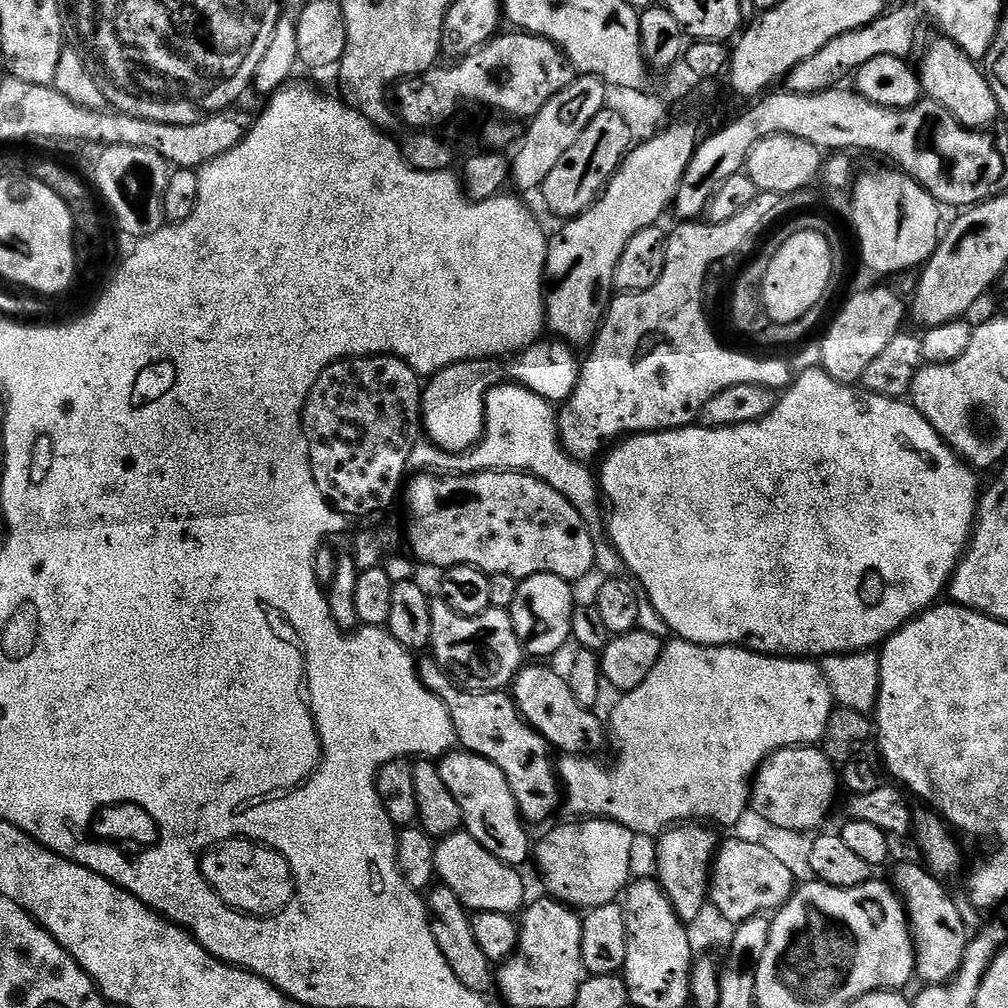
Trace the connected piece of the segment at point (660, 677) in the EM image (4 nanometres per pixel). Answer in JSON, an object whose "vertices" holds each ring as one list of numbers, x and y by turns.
{"vertices":[[672,638,664,645,657,665,650,670,646,680,636,689,630,689,620,696,616,709,610,720,610,744,616,747,616,768,608,764,599,764,599,759,591,755,564,756,558,764,558,775,566,789,566,808,576,818,599,818,613,820,626,826,637,837,659,837,670,828,685,822,707,822,709,825,736,824,750,812,750,785,760,765,777,752,779,748,795,748,797,746,816,746,823,741,826,722,830,722,830,714,834,701,830,694,830,686,822,674,819,663,808,658,789,658,786,656,764,656,760,652,749,652,747,647,711,648,705,644,691,644,688,640]]}

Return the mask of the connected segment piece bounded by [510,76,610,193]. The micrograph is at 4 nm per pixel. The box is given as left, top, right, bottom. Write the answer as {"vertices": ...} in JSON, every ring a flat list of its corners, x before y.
{"vertices":[[580,76,573,80,569,88,550,98,550,102,546,102,546,106,542,106,542,110,538,110,536,116,531,117,529,124,532,125,529,126,528,133,525,134,524,141,516,152,516,157,513,155,510,160,510,180,513,185,516,183,517,193,535,193,543,186,546,182,546,174,554,170,554,165,561,160,562,154,566,154,566,150,570,150,570,146,578,142,582,130,586,130,586,126,590,126,590,122,594,122,596,115,609,103,608,92,610,93,609,85,605,84,599,76]]}

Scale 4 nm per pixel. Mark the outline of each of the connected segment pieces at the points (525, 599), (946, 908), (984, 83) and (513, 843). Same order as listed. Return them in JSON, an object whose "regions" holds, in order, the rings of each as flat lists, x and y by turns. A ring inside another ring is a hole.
{"regions":[[[545,572,520,580,518,594,514,596,510,611,514,630,529,657,548,658,563,643,573,639,572,615,578,607,578,601,572,597,572,588,569,581]],[[923,863,900,864,896,868,894,887,904,901,904,909,908,912,908,923,912,926,912,941,916,947,916,976,924,979,925,985,948,984,958,974,962,960,968,949,970,931,956,900,944,889,945,881,939,876,933,876]],[[936,38,918,63,918,75,923,95,938,102,962,126,987,129,1000,116,1000,107,990,90,990,82,977,61,970,59,953,40]],[[453,750,439,757,438,767,442,782,446,782,450,794,454,794,454,802,458,802,458,810,462,810,463,831,482,842,482,846,502,862,513,866,521,866,527,860,529,863,529,829,520,817,518,802,514,798,514,790,510,790,510,782,506,782,506,774,502,774,494,762,463,750]]]}

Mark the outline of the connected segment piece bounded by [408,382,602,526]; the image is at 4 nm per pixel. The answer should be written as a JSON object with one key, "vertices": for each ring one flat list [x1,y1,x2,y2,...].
{"vertices":[[501,382,488,392,488,398,484,403,484,427,482,429,480,444,473,447,471,452,453,454,443,452,431,442,421,442,410,450,409,469,420,474,467,474,469,472,526,472,530,476,536,476,542,482,554,486,562,498,574,506,582,514,588,525,595,525,595,520,602,516,602,493,598,487,597,477,594,475,587,463,578,461,569,456,563,444,560,442,560,426,558,423,558,412,555,407,537,392,532,392,515,382]]}

